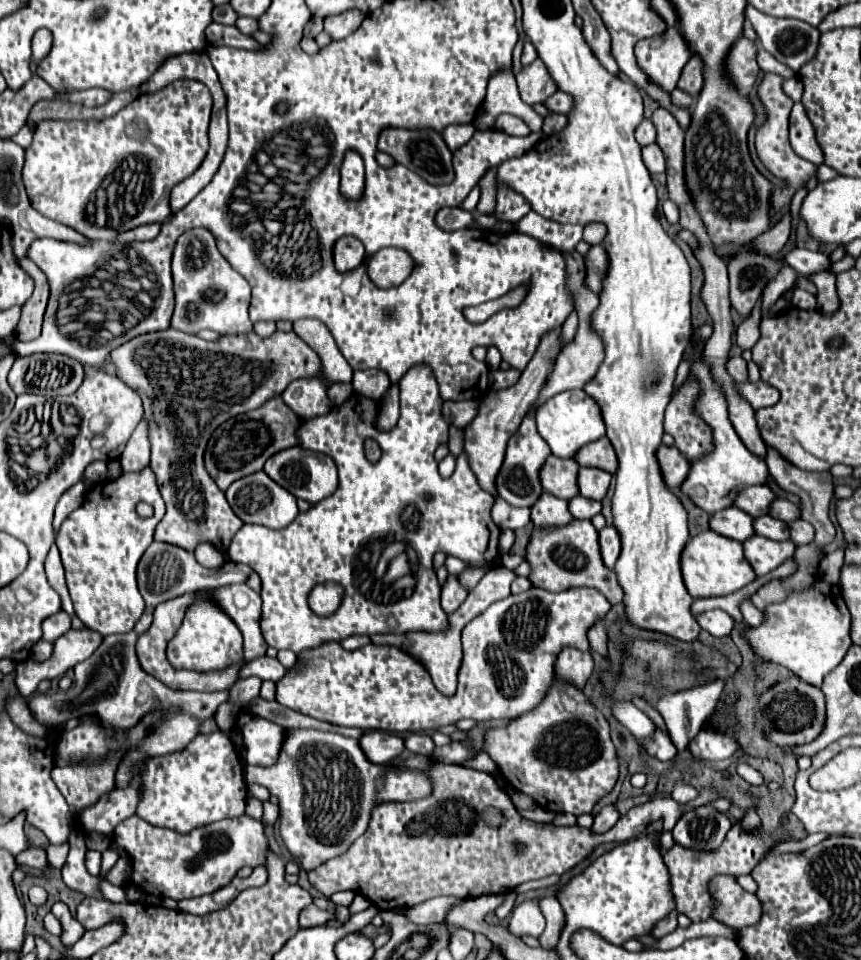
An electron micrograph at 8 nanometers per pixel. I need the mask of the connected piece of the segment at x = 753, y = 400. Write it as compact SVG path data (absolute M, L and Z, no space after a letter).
M756 381L756 383L738 383L738 391L742 393L742 397L754 407L754 409L762 409L762 407L770 407L780 399L780 393L776 387L766 385L766 381Z

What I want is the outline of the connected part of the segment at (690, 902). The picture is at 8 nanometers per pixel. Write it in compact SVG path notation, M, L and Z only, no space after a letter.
M734 825L730 829L730 833L726 835L726 841L722 843L722 849L718 849L718 853L698 853L698 851L692 851L692 849L682 849L680 845L674 845L670 851L662 849L666 867L670 869L670 877L672 877L672 889L674 889L674 895L676 895L676 911L670 917L658 921L658 925L654 925L654 937L660 939L660 937L672 933L678 927L678 921L676 921L678 913L688 915L694 923L712 919L716 899L710 891L710 881L718 875L740 877L740 875L750 873L754 869L754 865L758 865L764 859L766 851L772 843L774 843L774 839L768 837L766 831L744 833L740 825Z

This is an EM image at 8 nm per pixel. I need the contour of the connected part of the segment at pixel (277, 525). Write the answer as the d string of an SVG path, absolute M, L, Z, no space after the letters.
M264 471L252 473L252 475L242 477L236 483L232 483L226 491L226 499L232 507L232 511L244 523L258 523L258 525L266 525L272 529L282 529L282 527L290 525L294 521L294 517L298 515L296 497L292 493L288 493L284 487L280 487L276 481L266 477Z

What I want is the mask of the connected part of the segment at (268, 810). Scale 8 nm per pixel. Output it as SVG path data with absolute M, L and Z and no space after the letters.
M266 801L266 803L264 803L264 815L262 815L262 823L264 823L264 825L274 827L274 823L276 823L276 821L278 821L278 805L274 805L274 803Z

